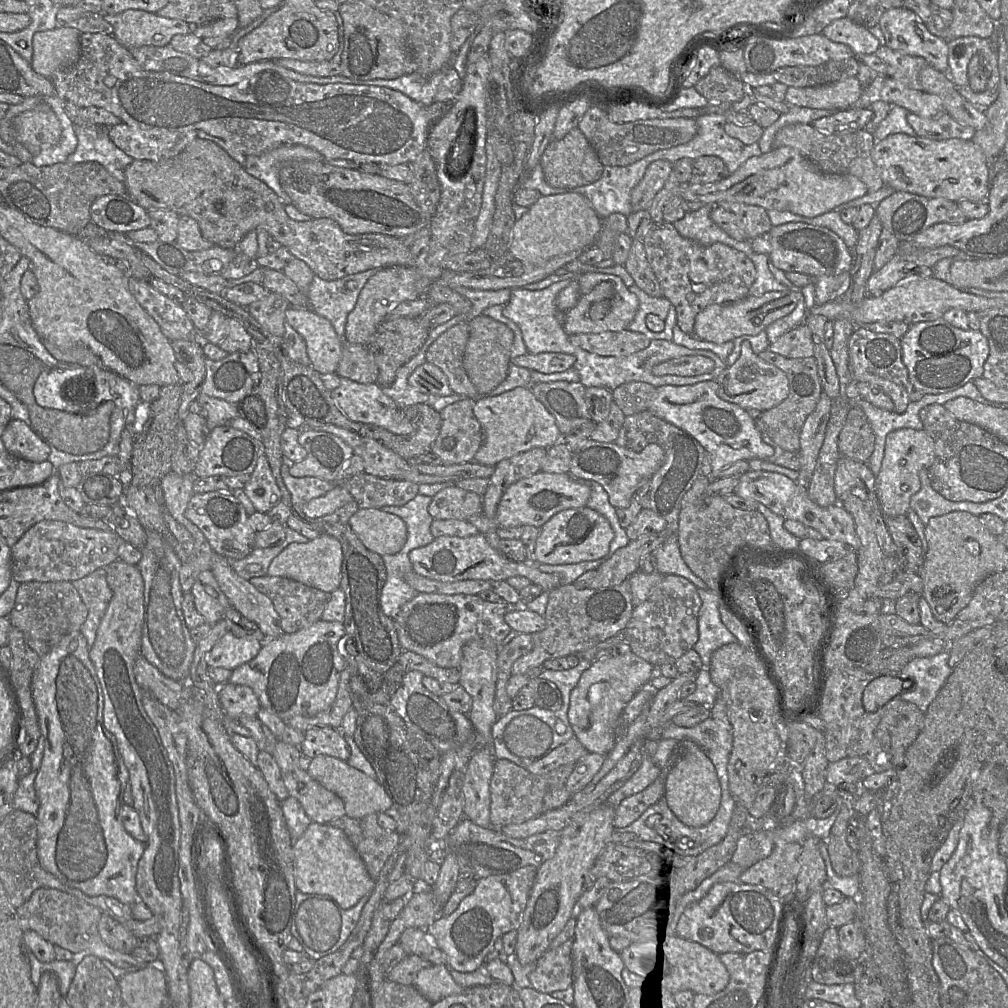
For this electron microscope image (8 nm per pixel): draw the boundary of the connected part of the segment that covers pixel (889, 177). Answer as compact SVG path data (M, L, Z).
M896 133L877 141L871 152L880 169L883 184L894 191L905 191L928 198L945 198L954 202L986 201L989 193L988 160L972 140L951 138L932 140Z

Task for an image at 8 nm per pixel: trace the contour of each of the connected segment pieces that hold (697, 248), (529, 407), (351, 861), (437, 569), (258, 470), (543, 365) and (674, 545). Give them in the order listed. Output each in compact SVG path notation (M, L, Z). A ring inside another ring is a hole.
M653 224L642 239L647 261L662 291L676 310L677 325L686 334L694 333L695 318L713 304L729 304L748 296L756 279L756 268L743 252L723 243L702 245L682 237L674 225Z
M517 387L497 396L476 401L474 416L483 431L483 443L475 454L476 463L495 466L500 461L533 448L548 449L561 440L556 420L534 396L530 387Z
M312 822L304 834L293 843L293 853L295 884L297 890L302 893L329 895L342 909L350 909L363 896L370 895L374 889L376 881L369 876L363 860L344 831L339 828L329 824Z
M476 534L468 537L441 536L430 544L415 548L409 553L413 571L429 579L442 582L461 580L506 581L510 577L522 576L531 583L539 585L543 591L550 592L560 586L560 578L556 574L541 572L531 566L529 561L516 562L506 557L500 550L494 548L486 536Z
M262 453L243 489L257 512L267 513L282 501L282 494L273 477L267 457Z
M527 353L513 359L513 364L529 370L538 371L543 374L565 372L572 368L576 362L576 357L565 353Z
M677 534L670 537L654 551L656 571L662 575L674 574L686 578L697 588L710 590L704 581L697 577L683 560Z

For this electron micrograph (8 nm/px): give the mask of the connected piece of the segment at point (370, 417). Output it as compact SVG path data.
M341 377L339 386L331 391L331 395L336 407L354 422L373 424L396 435L410 435L415 431L403 409L399 408L377 383L363 384Z

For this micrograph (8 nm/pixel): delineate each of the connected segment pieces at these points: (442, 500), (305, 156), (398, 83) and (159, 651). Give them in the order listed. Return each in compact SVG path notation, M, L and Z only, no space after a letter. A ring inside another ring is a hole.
M455 485L447 486L432 497L428 507L435 520L467 520L483 513L483 497Z
M300 144L281 145L260 155L248 155L245 159L245 170L271 188L284 205L290 205L291 199L280 185L279 170L282 165L302 160L324 161L318 151Z
M444 70L430 77L423 77L414 72L395 79L362 80L362 85L390 88L403 93L419 104L428 106L434 102L434 97L443 75Z
M145 531L147 539L140 549L142 557L137 564L144 583L141 655L166 677L178 682L189 682L197 643L192 640L182 613L183 591L179 570L183 563L158 532Z

